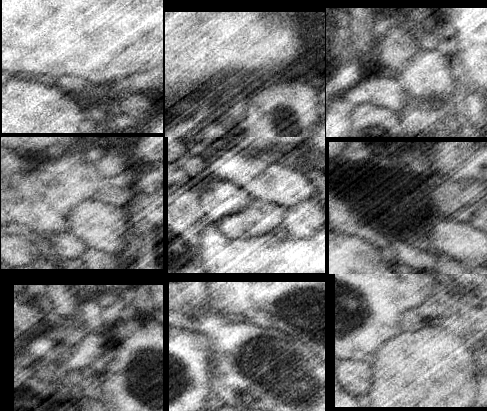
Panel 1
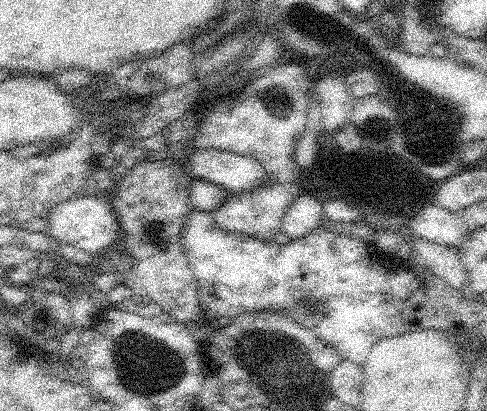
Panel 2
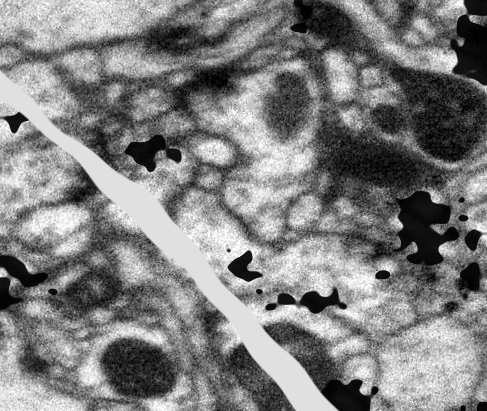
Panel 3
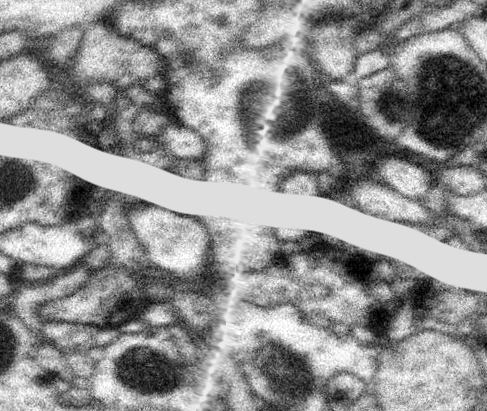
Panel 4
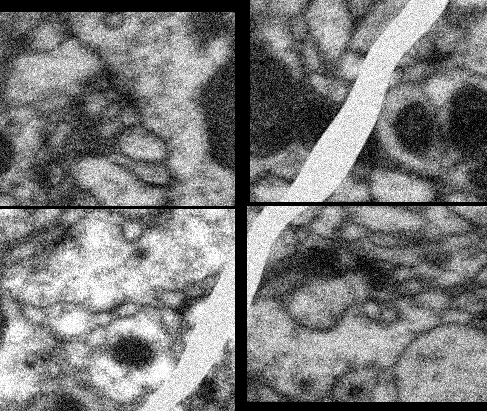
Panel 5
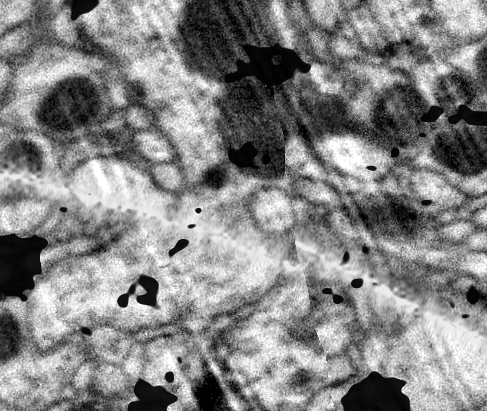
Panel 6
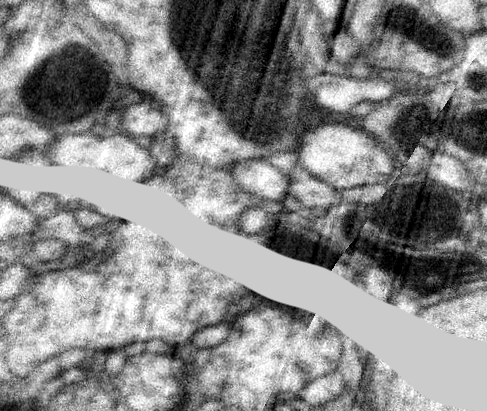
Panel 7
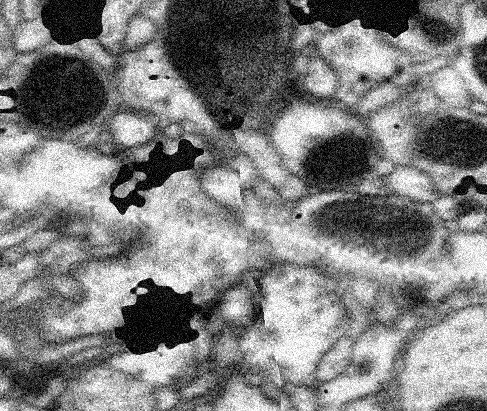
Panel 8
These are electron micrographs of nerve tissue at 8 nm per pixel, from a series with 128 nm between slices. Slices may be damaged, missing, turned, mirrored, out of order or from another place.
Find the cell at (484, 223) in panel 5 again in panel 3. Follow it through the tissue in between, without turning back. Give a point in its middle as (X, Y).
(484, 184)

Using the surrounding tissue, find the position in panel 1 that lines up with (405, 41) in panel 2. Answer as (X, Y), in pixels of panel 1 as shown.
(405, 49)

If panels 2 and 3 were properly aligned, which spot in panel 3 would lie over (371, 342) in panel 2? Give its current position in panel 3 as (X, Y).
(379, 334)

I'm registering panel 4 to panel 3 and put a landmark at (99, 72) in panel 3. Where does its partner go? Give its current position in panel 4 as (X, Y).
(93, 71)

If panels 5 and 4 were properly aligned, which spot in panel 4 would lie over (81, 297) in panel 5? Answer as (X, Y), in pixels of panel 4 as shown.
(94, 319)

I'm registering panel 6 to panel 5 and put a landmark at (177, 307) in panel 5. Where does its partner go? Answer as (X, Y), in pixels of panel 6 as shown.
(209, 328)

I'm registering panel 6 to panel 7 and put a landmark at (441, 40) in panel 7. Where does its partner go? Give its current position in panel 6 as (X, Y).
(438, 20)

